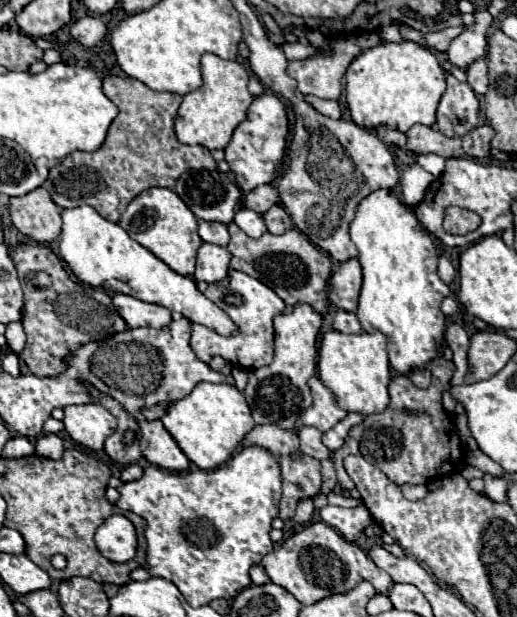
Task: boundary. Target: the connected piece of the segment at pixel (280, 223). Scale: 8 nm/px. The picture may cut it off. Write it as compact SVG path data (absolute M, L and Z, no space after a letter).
M274 204L274 206L264 214L264 222L266 222L266 226L268 226L268 230L270 230L272 234L284 234L286 230L292 228L292 218L290 218L288 212L286 212L282 206L278 206L278 204Z

